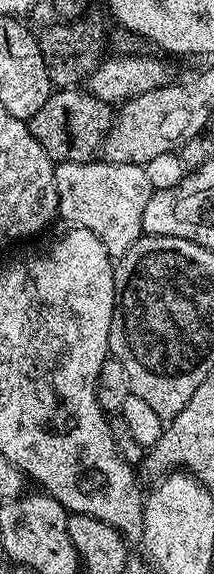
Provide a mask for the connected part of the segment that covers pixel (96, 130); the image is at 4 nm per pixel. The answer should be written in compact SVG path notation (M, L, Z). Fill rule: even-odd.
M57 89L43 101L43 109L28 120L29 132L43 145L47 157L54 164L87 163L100 152L105 134L113 126L115 111L108 103L101 103L85 89Z

